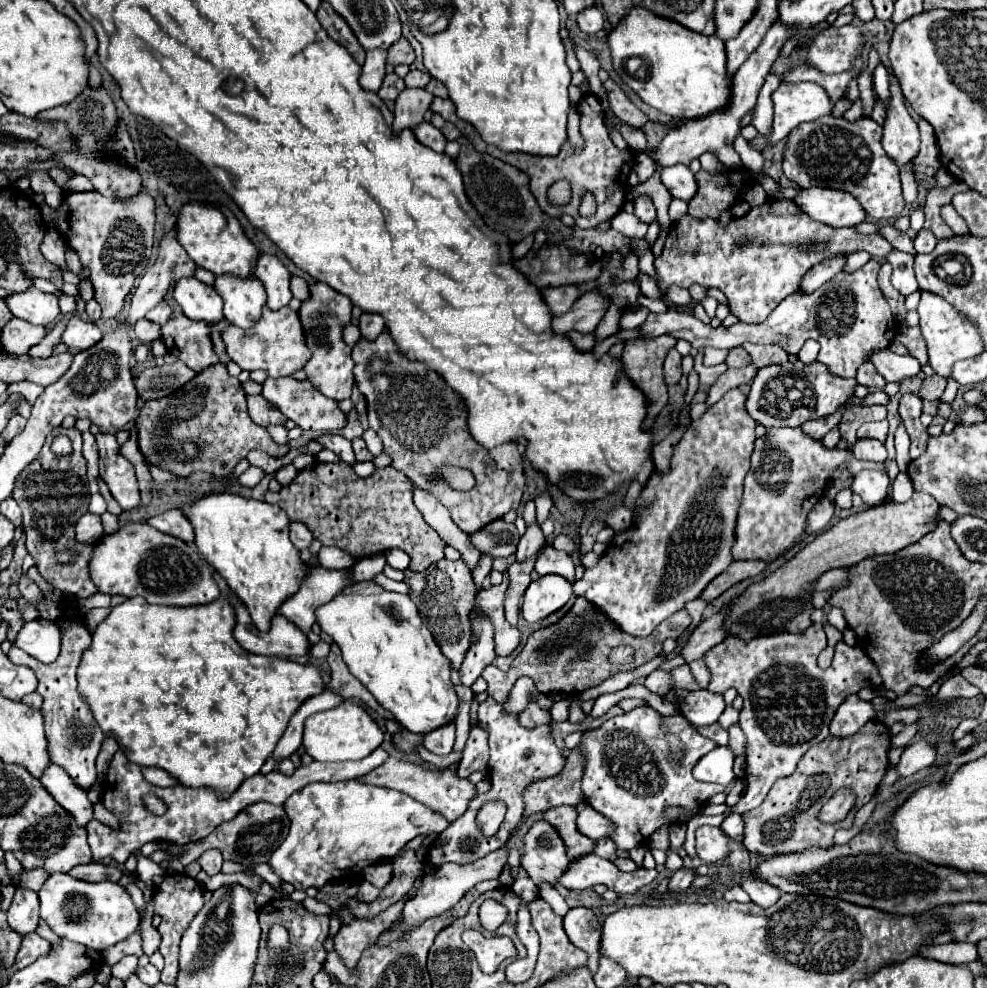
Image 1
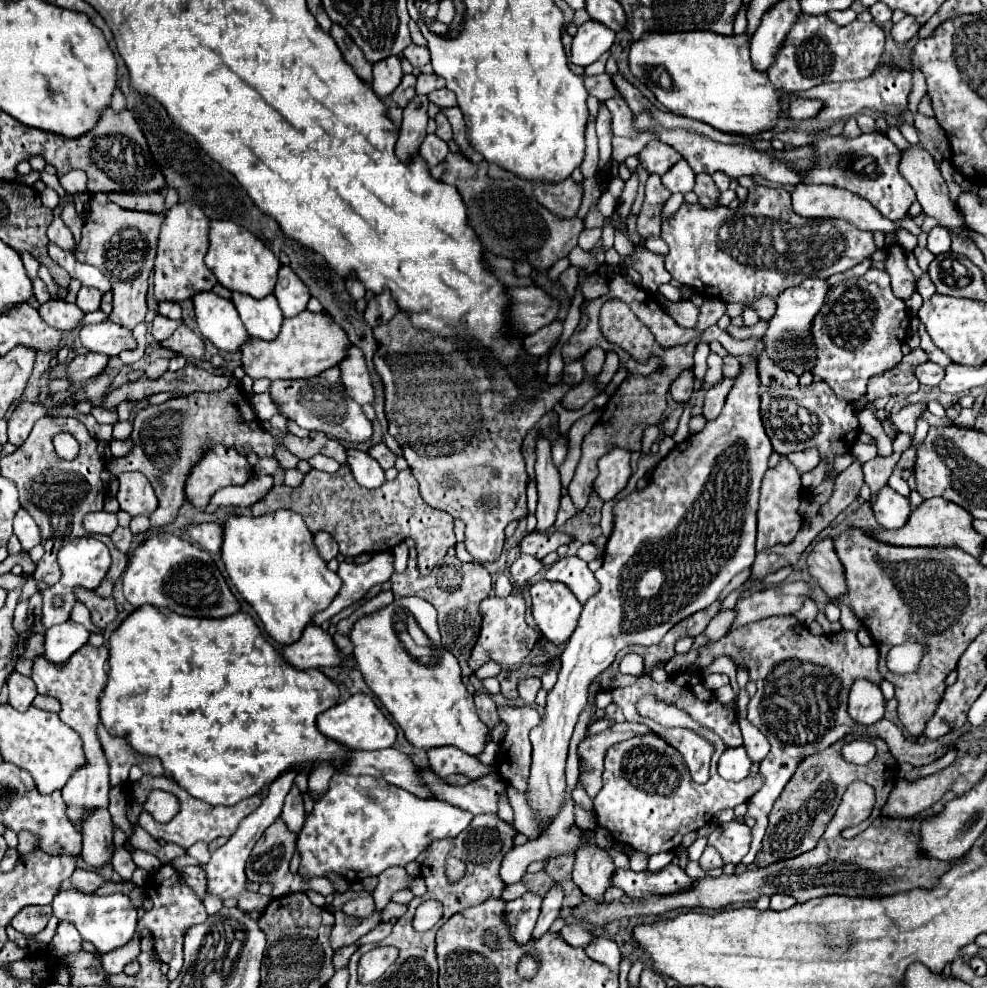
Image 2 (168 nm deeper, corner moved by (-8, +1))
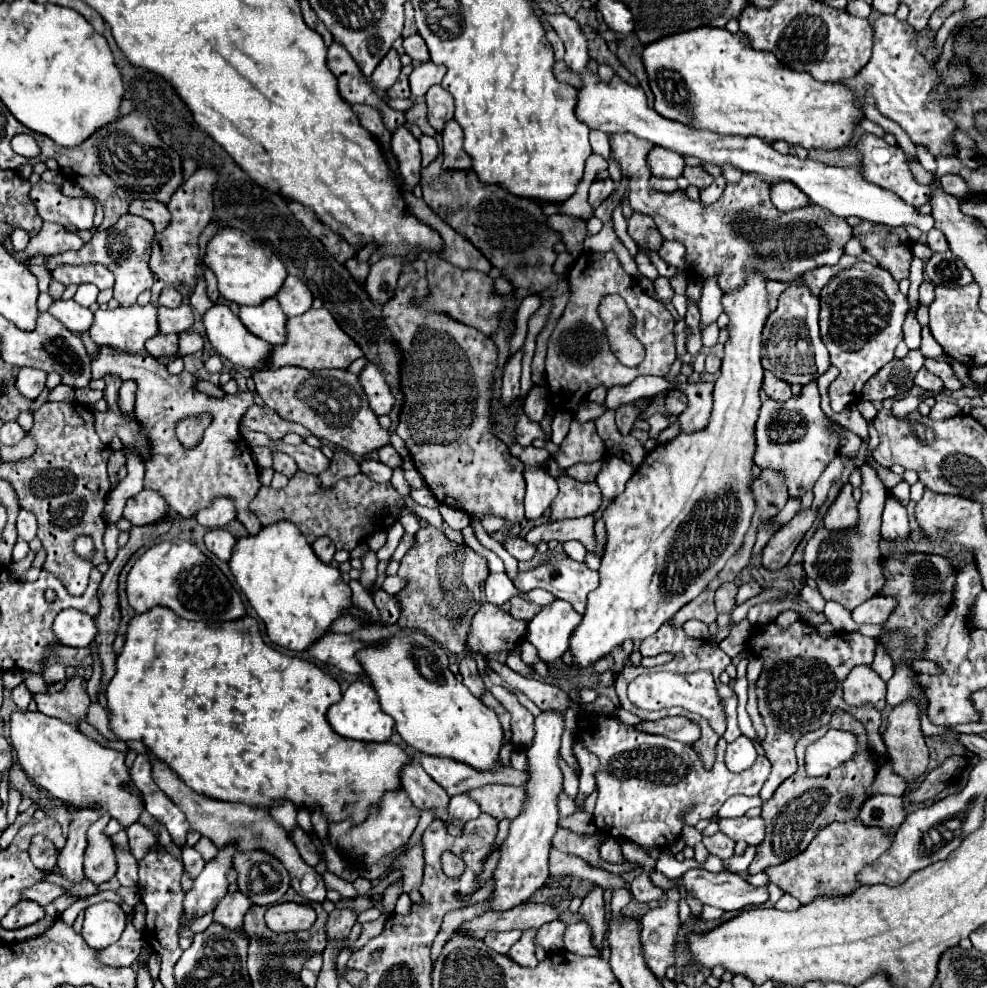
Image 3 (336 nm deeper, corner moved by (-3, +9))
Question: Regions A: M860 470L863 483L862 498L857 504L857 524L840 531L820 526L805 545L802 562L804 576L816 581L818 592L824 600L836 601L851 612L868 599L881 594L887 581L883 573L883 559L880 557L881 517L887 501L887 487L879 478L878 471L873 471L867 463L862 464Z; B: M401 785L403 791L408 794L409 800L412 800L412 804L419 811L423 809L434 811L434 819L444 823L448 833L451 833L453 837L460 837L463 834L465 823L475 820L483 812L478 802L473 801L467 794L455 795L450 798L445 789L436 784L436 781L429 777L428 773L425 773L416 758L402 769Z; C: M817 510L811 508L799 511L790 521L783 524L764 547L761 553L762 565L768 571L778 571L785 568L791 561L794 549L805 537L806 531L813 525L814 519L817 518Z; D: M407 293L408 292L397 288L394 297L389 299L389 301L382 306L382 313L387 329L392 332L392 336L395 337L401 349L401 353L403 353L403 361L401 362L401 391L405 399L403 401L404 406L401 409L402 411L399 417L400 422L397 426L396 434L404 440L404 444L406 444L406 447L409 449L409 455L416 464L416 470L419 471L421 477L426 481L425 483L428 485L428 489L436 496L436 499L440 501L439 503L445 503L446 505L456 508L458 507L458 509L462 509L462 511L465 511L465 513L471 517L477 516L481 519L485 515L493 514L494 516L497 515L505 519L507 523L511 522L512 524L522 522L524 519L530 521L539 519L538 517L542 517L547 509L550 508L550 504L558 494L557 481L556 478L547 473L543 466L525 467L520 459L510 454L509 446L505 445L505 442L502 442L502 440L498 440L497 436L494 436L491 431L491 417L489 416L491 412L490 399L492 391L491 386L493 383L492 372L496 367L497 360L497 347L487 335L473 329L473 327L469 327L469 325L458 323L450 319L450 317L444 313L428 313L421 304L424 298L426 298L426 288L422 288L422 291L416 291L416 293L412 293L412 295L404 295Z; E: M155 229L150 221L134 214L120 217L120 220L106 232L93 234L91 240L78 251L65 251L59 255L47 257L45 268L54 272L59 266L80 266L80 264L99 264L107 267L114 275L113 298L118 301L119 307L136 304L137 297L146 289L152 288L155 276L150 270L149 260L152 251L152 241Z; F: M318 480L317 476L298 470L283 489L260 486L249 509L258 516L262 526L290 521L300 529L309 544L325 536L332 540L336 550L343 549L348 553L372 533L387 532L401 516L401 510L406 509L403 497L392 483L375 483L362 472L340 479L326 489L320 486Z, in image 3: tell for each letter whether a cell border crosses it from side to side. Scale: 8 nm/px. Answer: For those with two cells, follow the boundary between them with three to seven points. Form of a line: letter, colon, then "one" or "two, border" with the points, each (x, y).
A: one
B: two, border (451, 798), (447, 804), (448, 812), (464, 823)
C: one
D: two, border (525, 467), (522, 472), (525, 518)
E: one
F: one

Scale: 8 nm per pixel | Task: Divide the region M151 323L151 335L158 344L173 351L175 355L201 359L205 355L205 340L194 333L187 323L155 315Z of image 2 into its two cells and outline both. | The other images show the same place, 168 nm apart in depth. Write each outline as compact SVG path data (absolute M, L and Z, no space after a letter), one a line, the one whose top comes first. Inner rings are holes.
M155 315L153 322L151 323L151 335L155 337L158 344L165 339L168 339L171 334L177 329L181 321L175 321L174 319L169 319L163 317L163 315Z
M180 322L177 329L168 339L159 343L167 350L173 351L175 355L201 359L205 355L205 340L199 333L194 333L189 325Z

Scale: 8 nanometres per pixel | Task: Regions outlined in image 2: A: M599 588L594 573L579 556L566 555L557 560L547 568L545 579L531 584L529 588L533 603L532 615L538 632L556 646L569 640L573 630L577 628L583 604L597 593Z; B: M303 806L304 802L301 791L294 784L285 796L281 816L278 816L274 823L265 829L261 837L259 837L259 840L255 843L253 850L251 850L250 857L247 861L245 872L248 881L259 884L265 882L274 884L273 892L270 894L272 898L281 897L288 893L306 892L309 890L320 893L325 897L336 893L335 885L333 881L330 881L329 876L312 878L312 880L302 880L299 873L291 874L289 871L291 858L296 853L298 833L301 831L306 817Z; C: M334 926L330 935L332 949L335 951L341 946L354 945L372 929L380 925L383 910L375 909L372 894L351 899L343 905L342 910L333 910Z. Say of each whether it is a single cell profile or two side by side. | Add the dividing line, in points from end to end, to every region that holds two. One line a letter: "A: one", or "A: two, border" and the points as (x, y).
A: two, border (545, 579), (563, 582), (582, 604)
B: two, border (281, 816), (284, 822), (297, 834)
C: two, border (341, 910), (347, 914), (359, 917), (366, 916), (375, 910)

